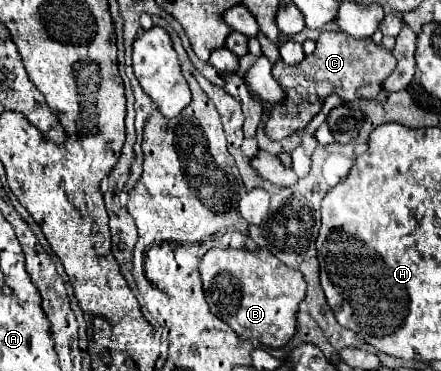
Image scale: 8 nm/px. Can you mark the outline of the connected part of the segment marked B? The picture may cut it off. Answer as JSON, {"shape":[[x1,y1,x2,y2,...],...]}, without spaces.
{"shape":[[211,248,199,266,203,290,211,312,227,322,241,340,253,340,263,346,283,348,295,334,297,306,305,298,305,278,285,266,271,252]]}

